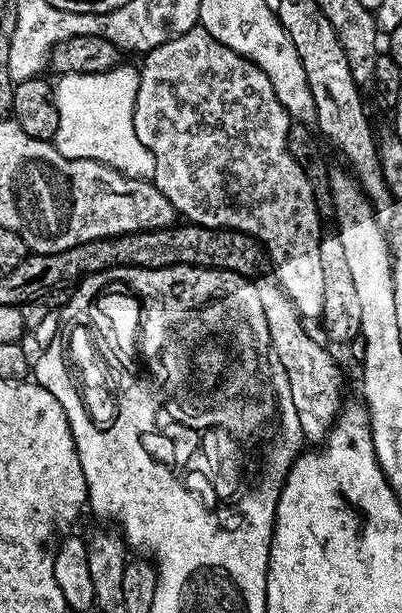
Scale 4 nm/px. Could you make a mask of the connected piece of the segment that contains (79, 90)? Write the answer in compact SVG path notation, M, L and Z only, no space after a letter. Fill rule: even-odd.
M120 65L105 73L60 75L54 84L57 101L57 133L54 145L70 159L92 159L113 168L120 176L150 180L155 174L153 153L137 141L133 109L137 101L139 67Z

